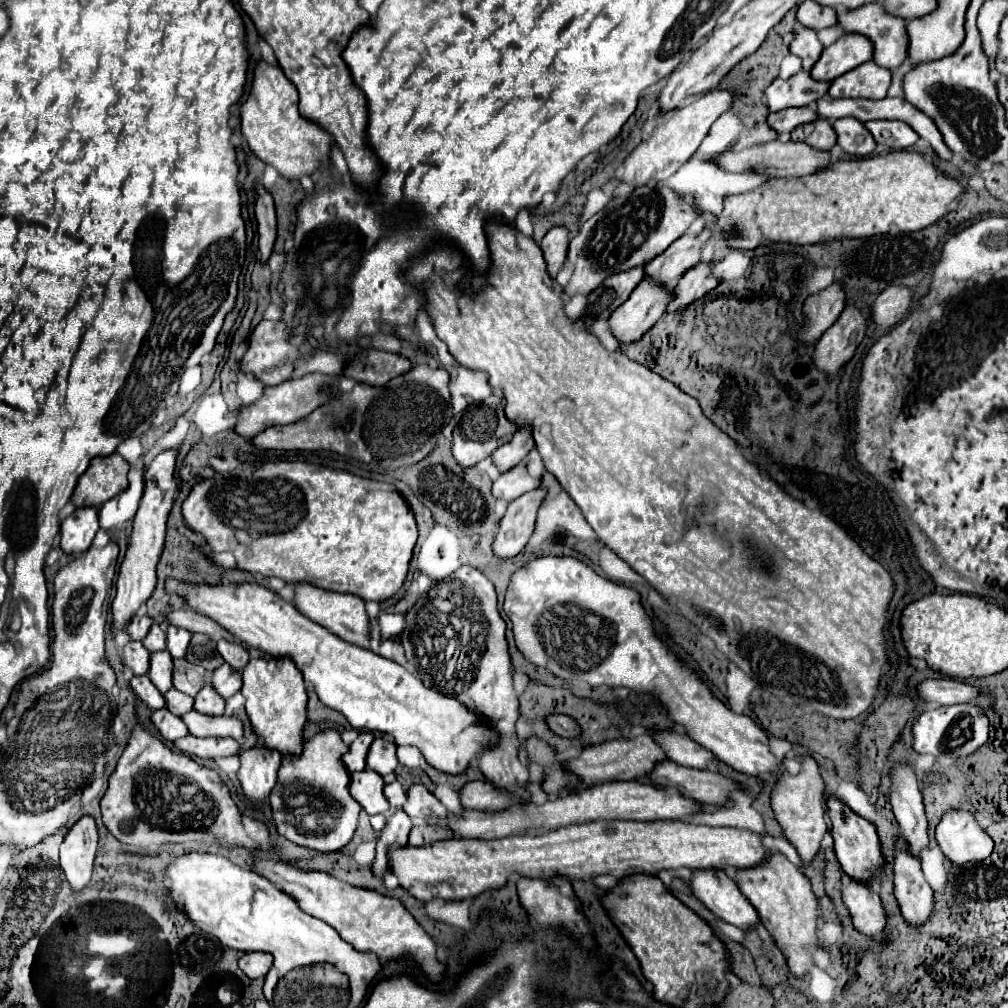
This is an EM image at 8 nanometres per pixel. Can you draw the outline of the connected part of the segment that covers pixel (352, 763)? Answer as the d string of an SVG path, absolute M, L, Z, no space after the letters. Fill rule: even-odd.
M360 731L358 739L350 745L348 753L342 757L342 761L350 773L366 769L366 753L368 753L368 747L372 741L374 741L374 735L370 731Z

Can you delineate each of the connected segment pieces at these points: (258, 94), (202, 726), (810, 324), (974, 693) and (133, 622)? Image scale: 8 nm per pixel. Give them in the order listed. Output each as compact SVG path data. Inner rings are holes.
M264 59L254 67L252 89L240 105L240 121L240 131L248 141L250 151L264 163L274 165L286 179L300 179L306 173L314 173L322 159L328 159L330 155L330 135L314 121L300 115L296 87L286 79L278 65Z
M192 709L180 719L186 723L190 735L194 737L242 737L242 721L236 717L210 717Z
M832 283L826 289L814 293L804 301L804 313L808 317L806 329L800 333L800 341L816 343L820 335L838 319L846 305L846 291L840 283Z
M926 679L918 693L922 699L940 705L956 705L956 703L972 703L982 691L976 685L968 685L956 679Z
M134 615L134 617L130 619L130 623L126 625L126 631L128 631L128 635L130 635L134 641L142 641L152 623L154 623L154 621L152 621L148 615L142 615L142 617L140 617L140 615Z

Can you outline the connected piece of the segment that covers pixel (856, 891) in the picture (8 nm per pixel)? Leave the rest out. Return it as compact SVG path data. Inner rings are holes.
M846 875L842 877L842 883L846 883L842 899L850 911L854 929L870 939L880 939L886 929L886 913L880 897L870 889L870 885L860 885Z

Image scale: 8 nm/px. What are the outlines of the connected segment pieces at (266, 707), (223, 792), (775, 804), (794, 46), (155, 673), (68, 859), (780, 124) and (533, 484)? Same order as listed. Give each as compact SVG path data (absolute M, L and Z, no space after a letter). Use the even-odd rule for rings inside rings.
M218 641L218 653L236 671L242 671L242 695L246 697L246 713L252 723L252 731L266 749L274 749L280 755L300 755L304 745L304 725L308 721L306 689L300 671L290 659L252 657L238 643ZM248 665L248 667L246 667ZM246 667L246 669L244 669Z
M142 727L132 731L106 795L102 797L102 819L108 831L126 845L138 849L156 849L162 843L190 843L200 837L196 831L212 833L228 845L254 849L270 849L268 827L262 821L240 815L230 799L228 787L216 771L200 767L192 757L178 755L160 739L146 733Z
M802 757L802 771L798 775L790 775L788 771L780 775L776 789L772 791L772 809L784 835L798 849L802 861L808 863L820 849L820 841L828 829L824 819L824 781L812 757Z
M794 27L794 39L790 43L790 51L802 59L804 71L810 71L822 53L822 43L818 41L814 29Z
M158 651L150 655L148 677L158 687L160 693L172 687L172 657L168 655L168 651Z
M84 815L70 827L64 843L60 845L60 867L72 889L82 889L88 883L96 857L96 845L96 819L92 815Z
M792 107L788 111L776 111L776 113L770 113L768 115L768 125L778 133L790 133L794 131L798 125L804 125L804 123L810 123L812 119L816 119L816 111L812 107Z
M520 463L520 465L516 465L512 471L502 473L502 475L494 481L494 485L492 485L492 495L494 495L496 499L504 499L504 501L510 503L510 501L518 499L520 495L536 489L538 483L540 483L540 479L530 477L530 475L526 473L524 463Z

